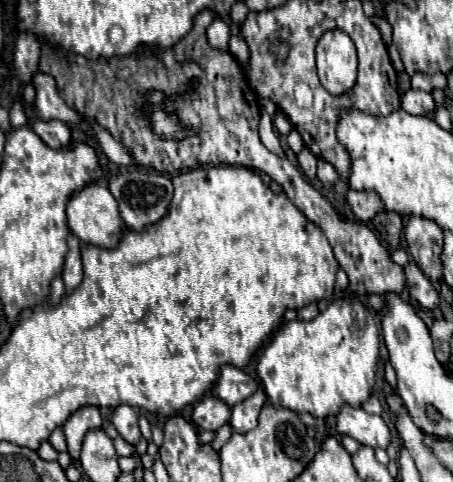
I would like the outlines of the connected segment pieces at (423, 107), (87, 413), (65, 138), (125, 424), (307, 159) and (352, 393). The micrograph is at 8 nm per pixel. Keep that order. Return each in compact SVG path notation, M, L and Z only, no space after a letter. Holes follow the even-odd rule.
M408 90L404 96L402 96L402 108L408 112L408 114L424 114L424 116L430 116L434 112L434 100L432 100L432 94L430 92L424 92L424 90Z
M82 406L78 408L64 424L68 452L74 460L78 460L80 452L80 440L88 432L88 428L100 428L102 426L102 414L98 406Z
M34 120L32 124L32 130L44 140L44 144L48 144L50 148L62 148L62 146L68 146L72 136L70 136L70 128L60 122L60 120Z
M120 404L112 410L112 424L118 430L118 434L130 442L130 444L138 444L140 440L140 428L138 428L138 414L132 406L128 404Z
M306 146L298 152L298 162L300 162L300 170L304 172L304 176L310 182L316 182L316 164L318 164L318 158Z
M340 298L330 302L328 308L314 320L294 320L284 324L272 338L270 346L262 352L256 374L260 378L260 386L268 396L268 404L290 408L294 412L308 412L314 418L328 418L336 416L344 404L360 408L370 398L372 388L376 386L378 362L380 336L371 312L355 298ZM354 326L362 332L362 336L354 336Z

